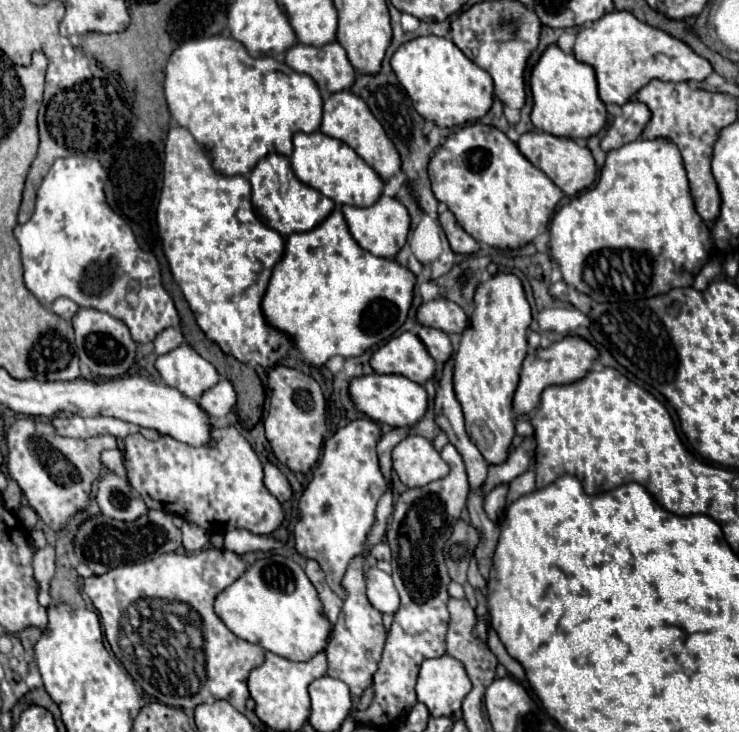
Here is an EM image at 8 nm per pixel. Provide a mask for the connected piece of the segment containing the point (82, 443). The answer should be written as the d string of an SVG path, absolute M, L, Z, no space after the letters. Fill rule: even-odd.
M20 418L8 430L8 474L18 482L28 504L36 510L44 524L50 526L52 530L64 530L74 514L80 514L84 508L90 506L90 488L100 478L102 472L100 452L104 448L116 448L116 438L114 436L98 436L92 440L62 438L56 436L52 424L48 422L40 422L36 418Z

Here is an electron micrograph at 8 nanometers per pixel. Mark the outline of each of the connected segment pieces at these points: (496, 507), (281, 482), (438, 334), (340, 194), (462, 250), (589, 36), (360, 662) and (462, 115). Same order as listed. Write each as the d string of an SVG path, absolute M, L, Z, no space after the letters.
M500 484L490 490L490 494L486 496L486 504L484 504L488 518L498 520L502 516L506 508L506 494L508 494L508 484Z
M266 464L264 466L264 484L270 490L270 494L274 494L280 502L292 498L292 486L286 480L286 476L274 466L274 464Z
M422 326L420 332L418 332L418 336L420 336L420 340L422 340L424 346L426 346L426 350L430 352L430 356L432 356L436 362L444 364L444 362L448 362L450 356L454 354L452 340L450 340L450 336L448 336L446 332L436 330L436 328Z
M298 132L294 136L294 152L290 156L290 162L300 182L316 188L320 194L328 196L336 204L366 208L372 206L382 196L384 180L348 144L330 138L322 132L312 134Z
M450 210L440 214L440 224L446 232L450 248L456 254L474 254L474 252L478 252L478 242L468 232L464 232L464 228L456 222L456 218Z
M610 12L600 20L584 26L576 36L574 56L578 62L590 64L596 72L598 94L604 104L626 104L652 78L666 82L702 82L712 74L706 58L698 56L688 44L640 22L632 12Z
M358 556L348 566L348 572L344 576L344 588L348 590L348 598L344 600L342 612L338 616L338 622L334 624L334 636L326 648L328 658L328 676L342 680L350 686L350 692L354 696L360 696L362 690L372 682L372 676L376 672L376 666L382 656L382 648L386 642L386 630L382 626L382 614L376 612L376 608L368 602L366 596L366 578L364 578L364 558Z
M420 36L402 44L392 56L392 70L406 88L416 112L440 128L474 122L492 108L492 76L468 60L450 38Z

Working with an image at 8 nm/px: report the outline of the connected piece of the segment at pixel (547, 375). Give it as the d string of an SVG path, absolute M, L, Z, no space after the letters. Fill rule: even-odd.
M566 336L548 348L538 348L538 350L530 352L526 356L522 372L520 372L520 384L514 394L514 410L518 414L528 414L530 410L534 410L540 404L540 394L544 388L548 388L552 384L564 386L564 384L582 380L590 372L590 368L596 360L598 360L598 350L580 336Z

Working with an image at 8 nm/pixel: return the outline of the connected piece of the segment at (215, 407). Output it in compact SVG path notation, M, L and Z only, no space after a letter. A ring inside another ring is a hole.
M222 378L216 386L212 386L208 392L202 394L200 406L212 416L212 418L222 418L230 412L230 408L236 404L236 392L232 382Z

